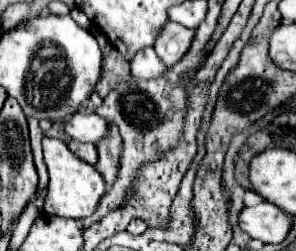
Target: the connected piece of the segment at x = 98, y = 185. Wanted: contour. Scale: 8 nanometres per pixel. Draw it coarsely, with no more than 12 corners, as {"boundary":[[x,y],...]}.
{"boundary":[[43,137],[43,211],[85,219],[107,191],[61,139]]}

